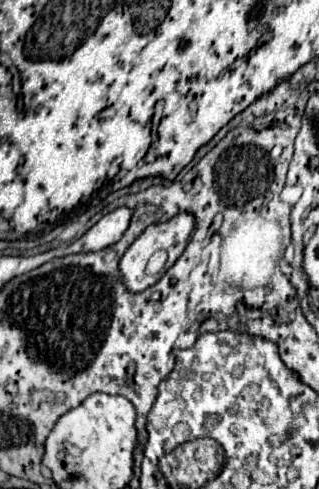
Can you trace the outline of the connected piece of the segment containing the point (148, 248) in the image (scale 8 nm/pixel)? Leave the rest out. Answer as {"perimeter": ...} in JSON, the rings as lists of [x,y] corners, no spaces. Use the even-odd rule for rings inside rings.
{"perimeter":[[[185,212],[173,216],[173,218],[165,220],[165,222],[157,222],[157,224],[147,226],[147,228],[137,236],[137,240],[125,250],[125,254],[123,254],[121,260],[119,260],[119,274],[121,274],[121,280],[123,280],[125,288],[127,288],[129,292],[143,292],[145,288],[153,286],[153,284],[163,276],[163,272],[159,272],[159,274],[155,274],[155,276],[147,276],[147,274],[145,274],[145,264],[147,264],[147,260],[151,258],[151,254],[157,252],[157,250],[165,250],[165,252],[169,254],[167,264],[165,264],[165,270],[169,270],[169,268],[175,264],[175,260],[181,256],[181,252],[185,250],[185,244],[187,244],[187,240],[189,240],[193,228],[195,228],[195,220],[193,220],[193,216],[189,216],[189,214],[185,214]]]}

